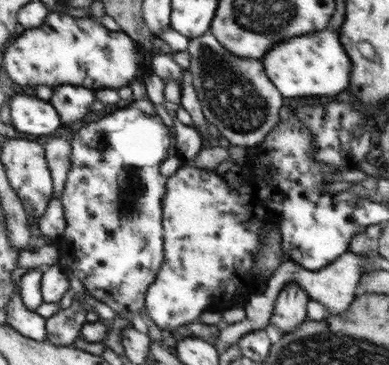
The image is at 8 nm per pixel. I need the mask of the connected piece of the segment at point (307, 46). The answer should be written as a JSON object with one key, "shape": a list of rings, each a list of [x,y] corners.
{"shape":[[[315,31],[309,35],[278,43],[273,51],[261,58],[267,79],[282,97],[327,97],[341,93],[349,79],[349,59],[343,53],[337,35],[329,31]]]}

